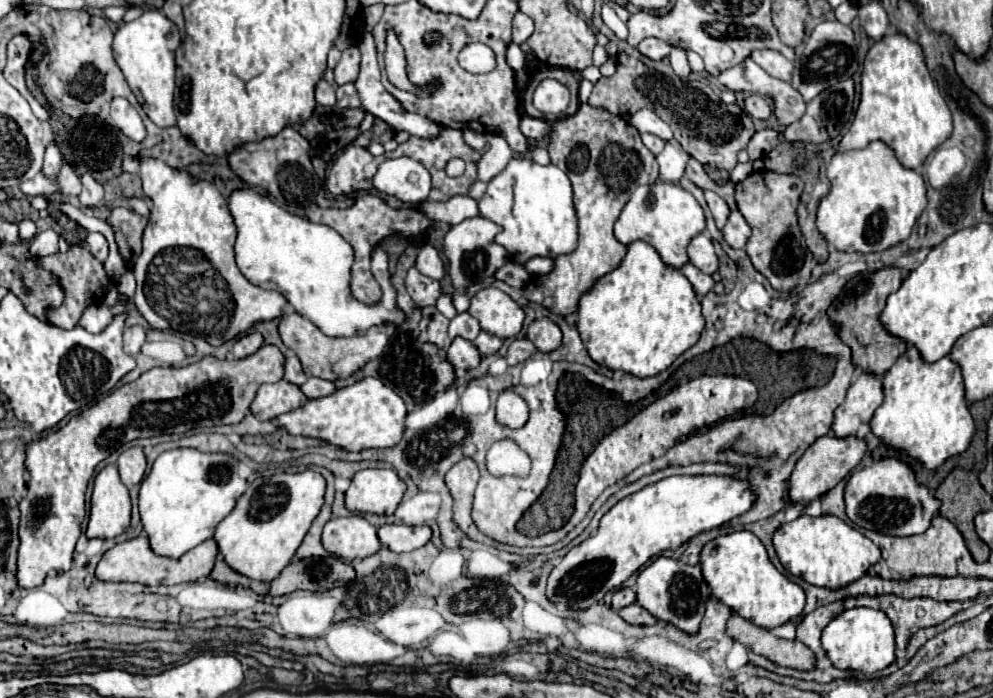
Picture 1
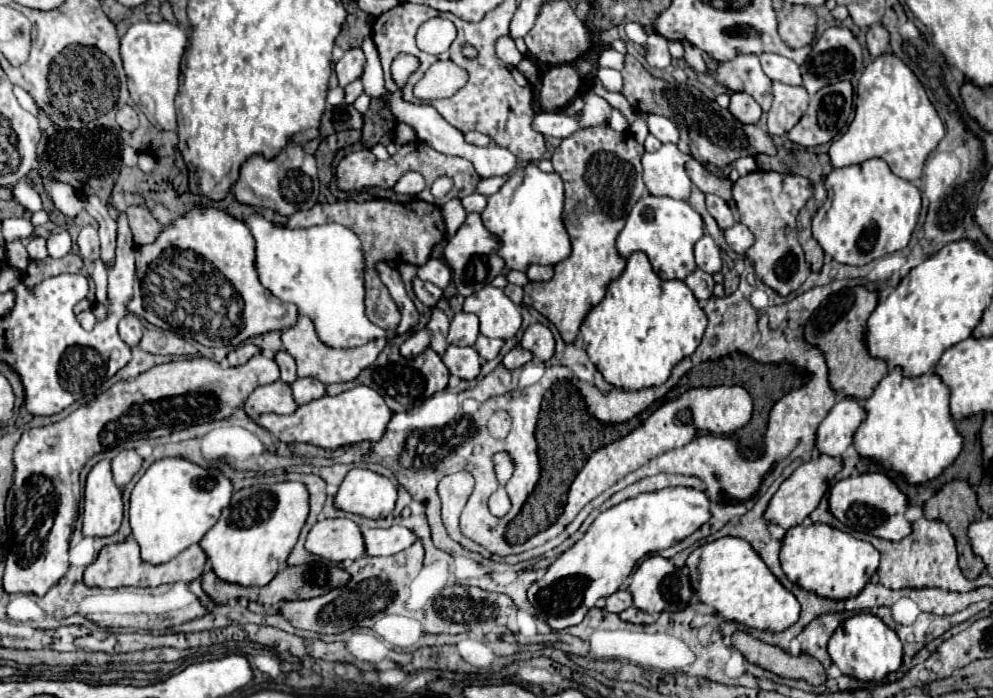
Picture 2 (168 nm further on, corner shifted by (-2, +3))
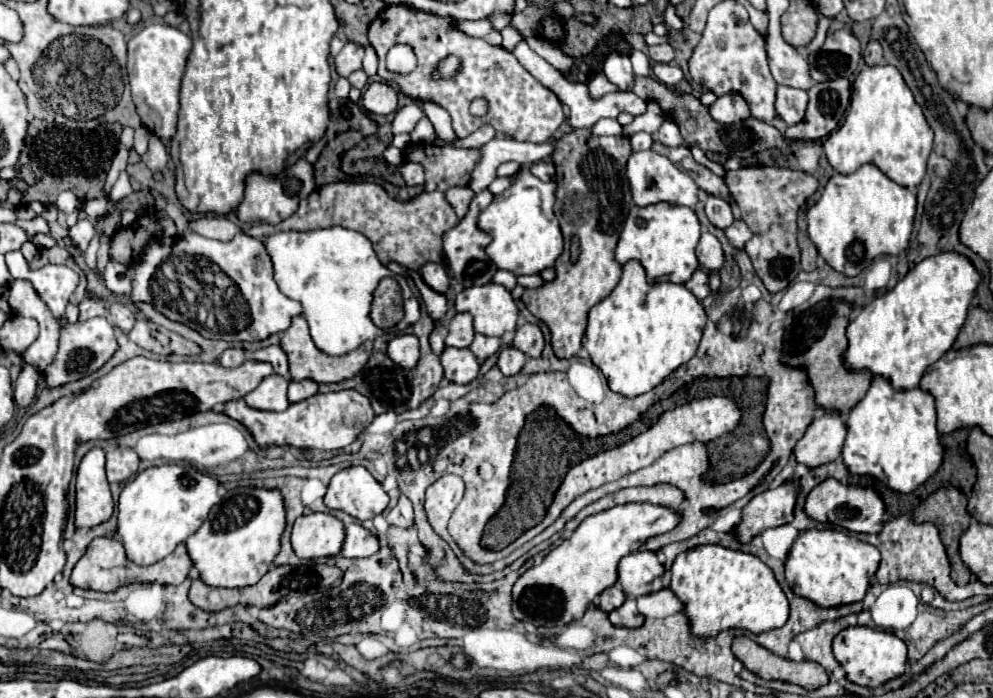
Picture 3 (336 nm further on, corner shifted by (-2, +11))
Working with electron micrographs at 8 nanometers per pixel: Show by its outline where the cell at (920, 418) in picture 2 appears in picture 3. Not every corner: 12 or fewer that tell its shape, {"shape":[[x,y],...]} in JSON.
{"shape":[[874,377],[842,463],[912,493],[944,455],[922,389]]}

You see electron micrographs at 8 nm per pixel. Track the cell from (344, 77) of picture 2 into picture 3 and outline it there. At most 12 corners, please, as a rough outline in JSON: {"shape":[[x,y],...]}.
{"shape":[[346,43],[334,57],[340,77],[362,69],[364,49]]}

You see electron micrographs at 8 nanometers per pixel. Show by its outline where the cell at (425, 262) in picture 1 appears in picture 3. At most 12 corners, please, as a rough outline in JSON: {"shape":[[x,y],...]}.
{"shape":[[438,263],[422,267],[424,283],[436,293],[450,287],[444,267]]}

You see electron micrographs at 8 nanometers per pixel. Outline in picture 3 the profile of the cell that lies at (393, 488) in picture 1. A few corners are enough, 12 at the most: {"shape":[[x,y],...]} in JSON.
{"shape":[[366,467],[330,479],[324,505],[366,521],[388,495]]}

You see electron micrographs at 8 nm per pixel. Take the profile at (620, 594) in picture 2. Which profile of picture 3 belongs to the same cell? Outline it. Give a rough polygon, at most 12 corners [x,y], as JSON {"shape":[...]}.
{"shape":[[620,585],[600,593],[600,609],[610,613],[624,603]]}

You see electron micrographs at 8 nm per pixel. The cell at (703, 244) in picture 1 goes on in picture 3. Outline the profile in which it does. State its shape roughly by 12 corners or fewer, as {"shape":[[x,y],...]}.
{"shape":[[702,233],[696,247],[700,265],[718,271],[724,263],[720,241]]}

